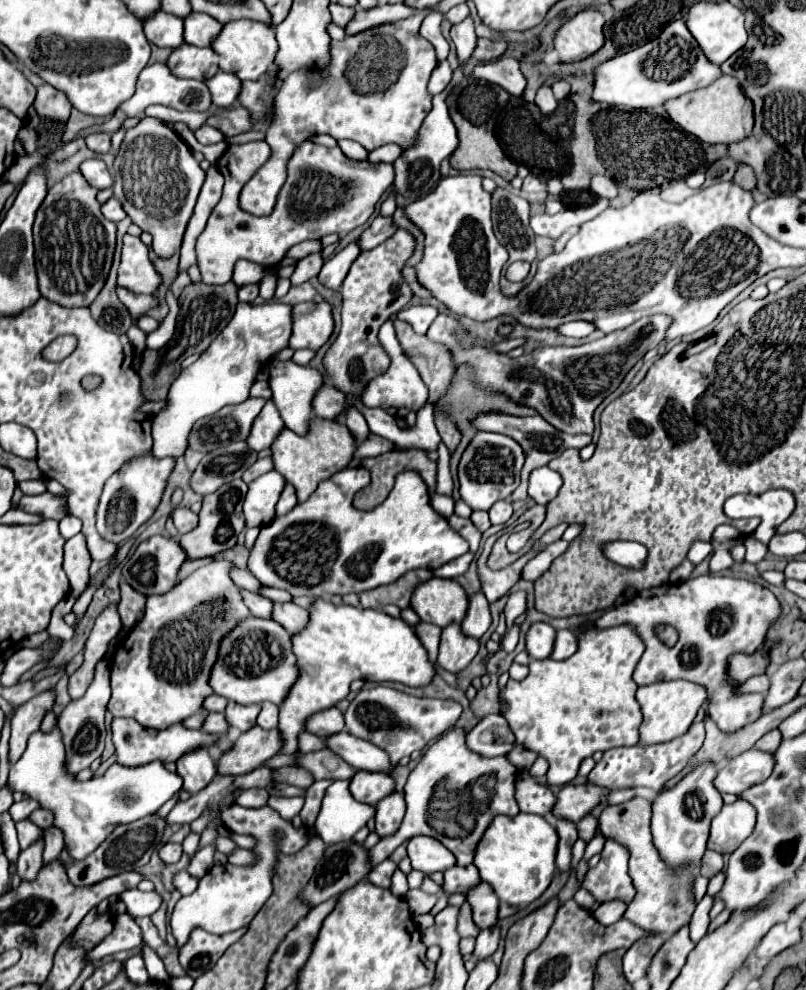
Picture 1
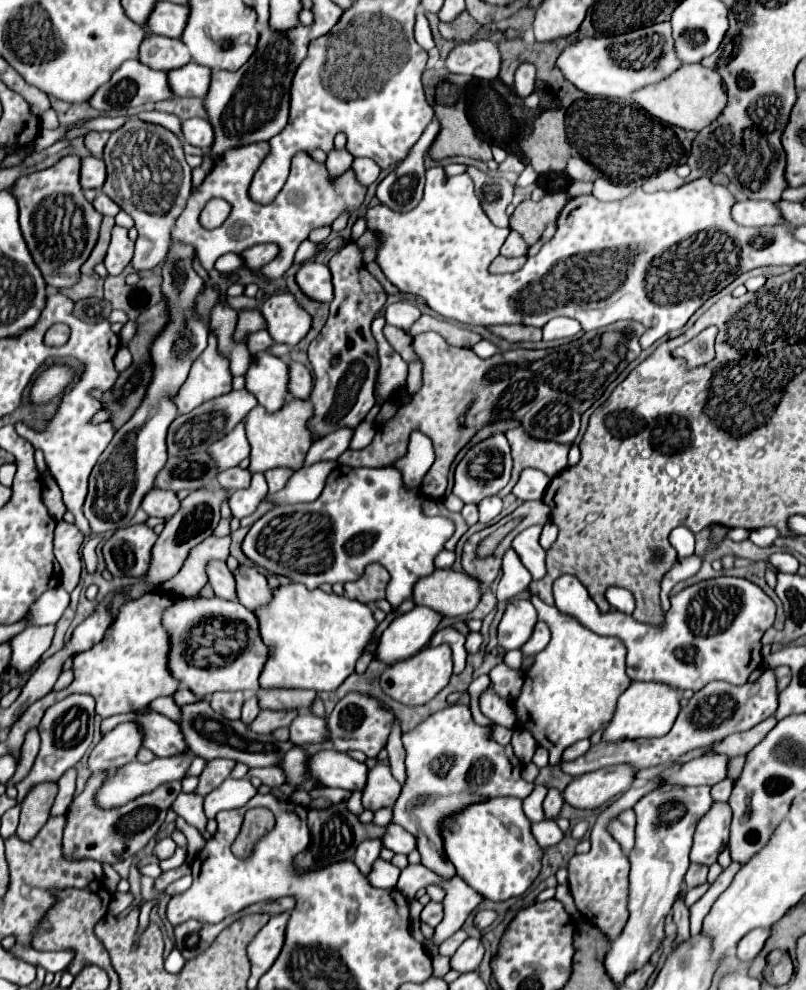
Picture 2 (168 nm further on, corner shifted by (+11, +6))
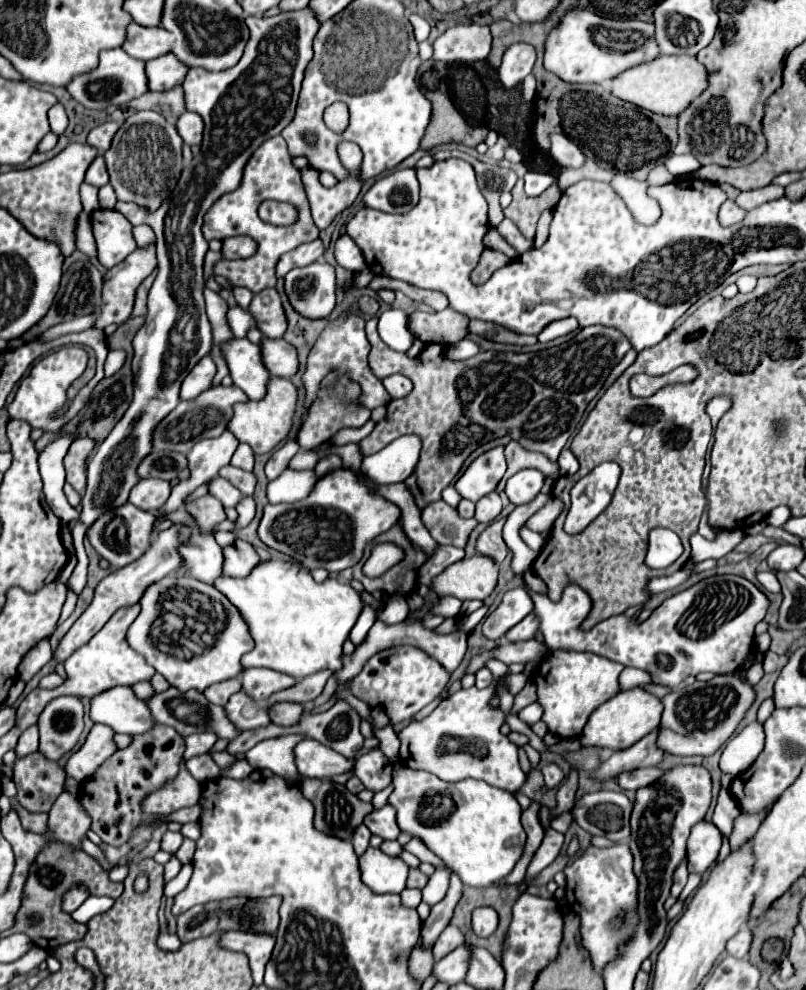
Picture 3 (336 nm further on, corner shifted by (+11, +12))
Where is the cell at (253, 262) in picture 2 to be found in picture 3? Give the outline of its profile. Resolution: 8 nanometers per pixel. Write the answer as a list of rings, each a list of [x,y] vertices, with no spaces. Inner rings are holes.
[[[234,236],[222,240],[222,258],[236,260],[236,258],[248,258],[256,252],[256,242],[248,236]]]

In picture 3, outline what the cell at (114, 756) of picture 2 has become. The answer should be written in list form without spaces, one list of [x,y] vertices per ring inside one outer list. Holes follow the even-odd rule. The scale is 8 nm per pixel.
[[[94,724],[92,730],[86,736],[86,742],[78,752],[74,752],[64,770],[68,778],[74,778],[78,782],[84,782],[88,776],[94,774],[94,770],[108,758],[112,752],[116,752],[116,746],[112,742],[114,732],[110,728],[104,728],[104,724]]]

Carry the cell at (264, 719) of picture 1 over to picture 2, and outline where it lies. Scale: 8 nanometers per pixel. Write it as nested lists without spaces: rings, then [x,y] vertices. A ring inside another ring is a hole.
[[[254,694],[254,696],[248,696],[248,700],[246,700],[246,704],[244,704],[244,712],[242,712],[242,722],[244,722],[244,724],[252,722],[260,710],[262,710],[262,708],[260,708],[260,704],[258,704],[258,696],[256,696],[256,694]]]

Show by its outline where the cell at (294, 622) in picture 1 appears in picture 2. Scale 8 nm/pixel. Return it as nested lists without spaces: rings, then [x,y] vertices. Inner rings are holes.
[[[238,566],[234,578],[236,578],[238,600],[248,610],[256,612],[272,602],[272,590],[268,586],[268,580],[256,566]]]

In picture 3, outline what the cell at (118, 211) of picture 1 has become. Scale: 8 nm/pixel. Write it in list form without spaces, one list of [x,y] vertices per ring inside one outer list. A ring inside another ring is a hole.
[[[110,184],[102,186],[100,192],[98,192],[98,202],[102,208],[114,208],[116,204],[116,194],[114,194],[114,188]]]

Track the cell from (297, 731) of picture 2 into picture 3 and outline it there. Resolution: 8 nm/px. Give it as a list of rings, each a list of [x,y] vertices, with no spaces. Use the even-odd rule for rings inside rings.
[[[278,702],[278,704],[268,708],[268,716],[270,716],[272,724],[292,726],[292,724],[296,724],[300,720],[302,706],[296,704],[296,702]]]

